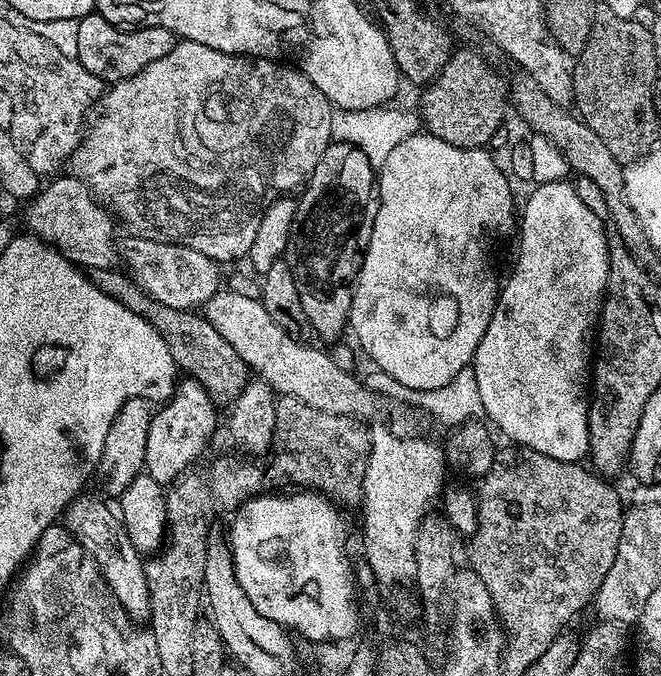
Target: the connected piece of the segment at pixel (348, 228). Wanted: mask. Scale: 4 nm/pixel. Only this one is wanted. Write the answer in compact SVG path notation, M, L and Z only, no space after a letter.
M333 142L329 144L328 149L322 154L318 166L314 166L312 175L308 177L306 187L299 193L298 203L296 206L296 221L292 223L292 229L288 235L289 244L284 251L283 259L287 260L292 266L294 274L294 286L298 286L298 299L302 302L302 310L306 310L308 327L314 333L317 332L324 340L336 342L341 339L340 336L348 328L348 315L352 305L352 288L350 285L355 281L356 276L360 273L360 266L364 262L364 251L368 249L370 234L374 230L374 218L378 218L378 206L380 205L380 190L378 187L378 172L367 160L365 154L356 145Z

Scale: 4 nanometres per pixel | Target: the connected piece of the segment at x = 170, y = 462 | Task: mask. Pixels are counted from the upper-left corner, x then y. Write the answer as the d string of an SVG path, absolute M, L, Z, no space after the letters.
M181 379L171 400L155 409L146 437L143 471L160 485L175 484L197 463L198 457L209 447L218 423L216 411L218 411L217 405L197 380Z

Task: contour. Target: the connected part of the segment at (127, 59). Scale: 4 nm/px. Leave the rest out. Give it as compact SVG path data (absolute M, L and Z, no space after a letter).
M93 14L82 16L78 21L78 54L76 59L90 74L94 74L101 82L115 82L125 80L150 66L150 62L158 62L158 58L166 58L170 50L177 44L177 37L173 36L170 30L165 28L145 28L143 26L133 27L133 32L127 32L124 28L119 28L116 24L111 24L109 17L104 14Z

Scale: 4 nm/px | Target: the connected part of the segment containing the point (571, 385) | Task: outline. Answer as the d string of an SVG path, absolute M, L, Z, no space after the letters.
M567 179L558 181L546 182L545 184L536 184L533 187L533 192L529 194L528 201L522 204L522 211L518 216L518 236L520 232L520 253L516 256L516 265L512 268L512 273L508 276L508 281L503 281L502 287L499 289L496 305L494 306L494 314L490 318L490 326L486 326L486 334L482 334L482 342L478 342L478 350L475 356L472 357L472 368L478 380L478 394L481 398L481 406L483 408L483 415L487 417L493 425L494 423L500 427L500 432L504 436L509 436L513 445L529 448L538 454L546 454L546 458L558 458L558 462L570 462L571 464L581 463L589 455L590 449L588 447L588 405L590 403L590 373L594 367L594 341L598 336L598 325L600 322L600 310L604 306L604 294L608 290L608 275L610 274L610 254L608 253L608 237L609 233L604 232L605 221L602 219L601 213L590 210L590 206L586 206L586 202L582 202L582 198L578 198L576 193L575 183L569 182Z

